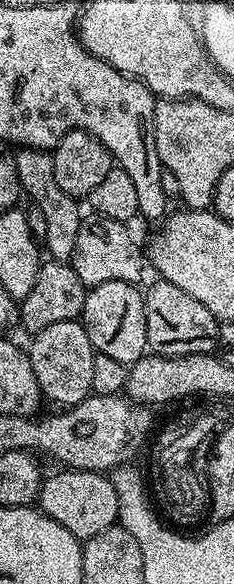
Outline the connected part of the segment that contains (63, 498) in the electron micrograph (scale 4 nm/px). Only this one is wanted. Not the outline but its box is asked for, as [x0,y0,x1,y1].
[37,470,119,542]

